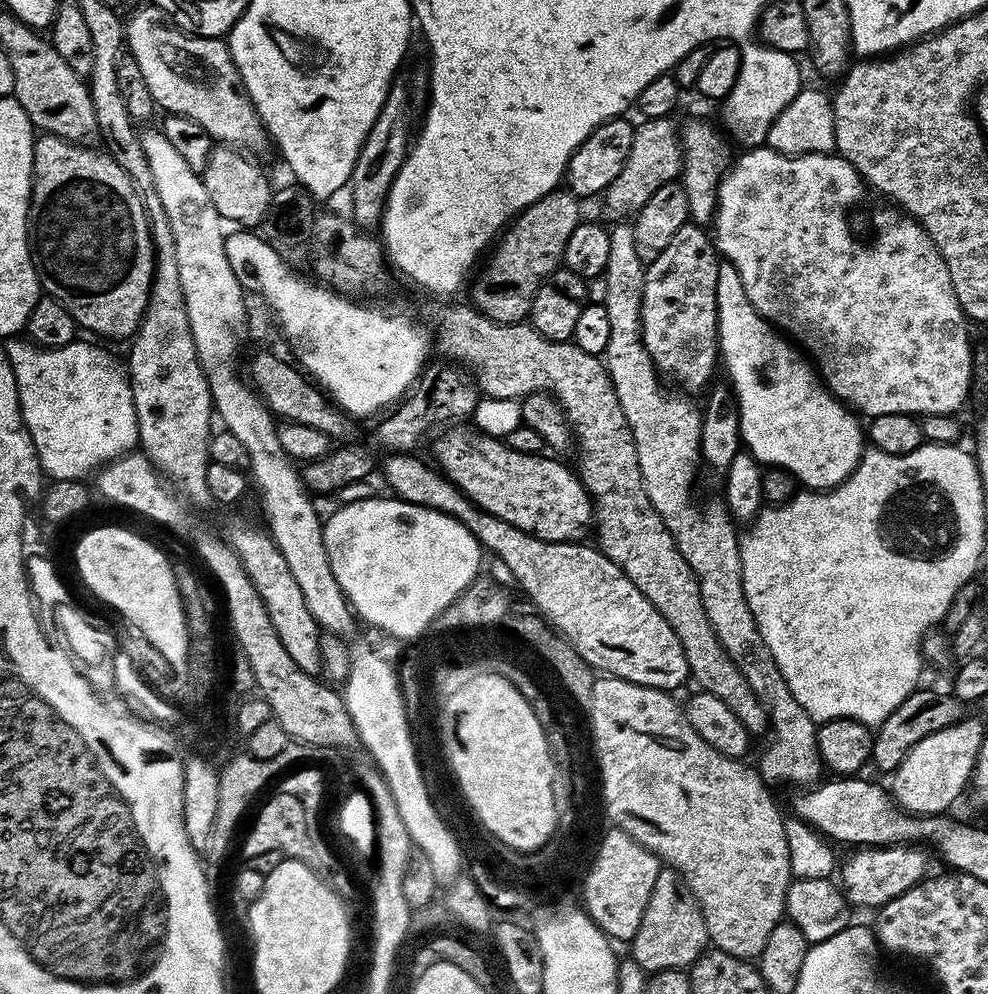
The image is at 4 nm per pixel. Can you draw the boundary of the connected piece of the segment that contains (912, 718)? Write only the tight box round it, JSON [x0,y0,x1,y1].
[871,687,965,774]

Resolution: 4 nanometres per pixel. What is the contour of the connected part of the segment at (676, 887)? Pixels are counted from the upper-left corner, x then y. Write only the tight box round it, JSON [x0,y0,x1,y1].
[630,867,709,974]

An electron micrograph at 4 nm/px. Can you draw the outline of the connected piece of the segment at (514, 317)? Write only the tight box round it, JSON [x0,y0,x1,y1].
[471,186,582,324]

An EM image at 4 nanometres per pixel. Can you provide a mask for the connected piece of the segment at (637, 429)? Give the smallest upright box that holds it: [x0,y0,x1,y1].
[603,223,826,786]

